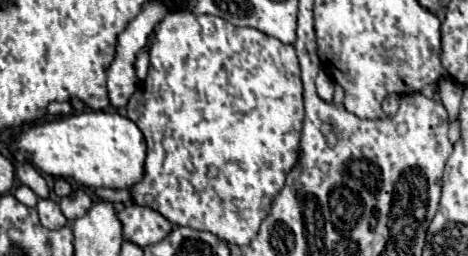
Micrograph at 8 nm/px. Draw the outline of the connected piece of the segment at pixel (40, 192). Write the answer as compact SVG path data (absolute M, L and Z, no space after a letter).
M20 163L18 169L16 169L16 175L18 175L18 179L22 181L22 185L30 187L38 197L48 197L48 195L50 195L50 189L48 189L44 177L34 169L34 165L30 165L30 163Z

